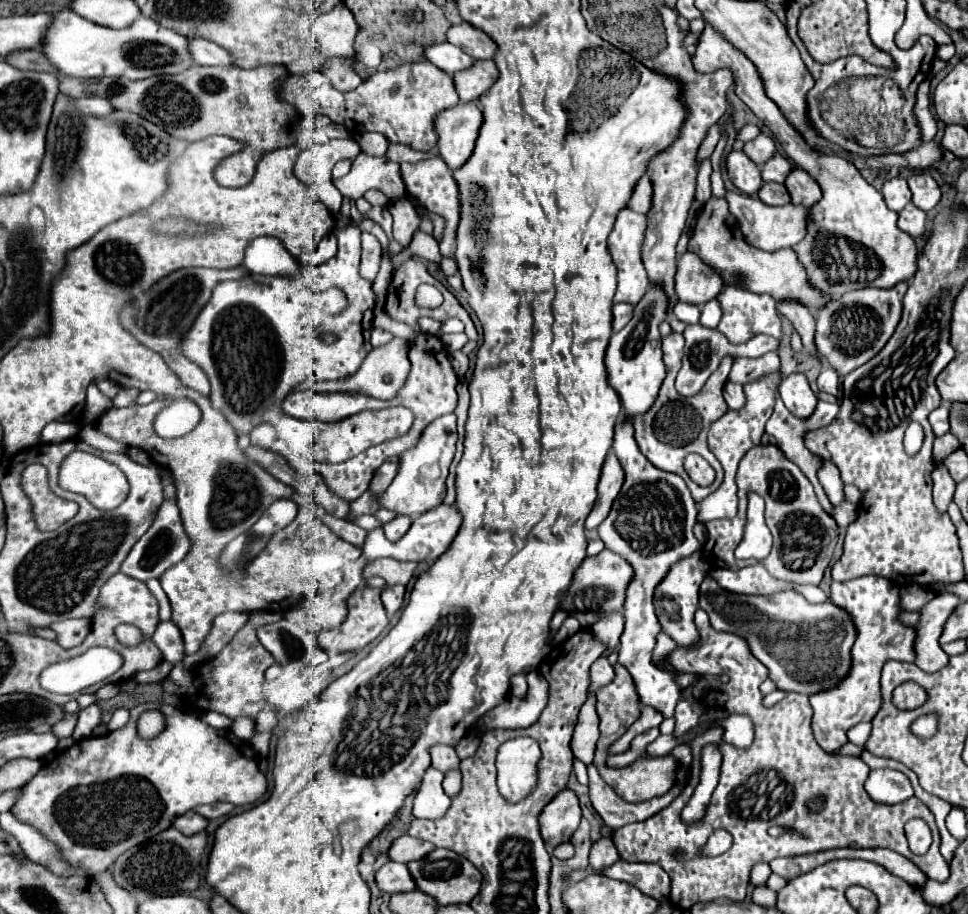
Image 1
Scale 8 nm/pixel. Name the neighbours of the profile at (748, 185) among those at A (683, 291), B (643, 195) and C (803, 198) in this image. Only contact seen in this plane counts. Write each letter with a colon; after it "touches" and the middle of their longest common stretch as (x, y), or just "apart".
A: apart
B: apart
C: apart

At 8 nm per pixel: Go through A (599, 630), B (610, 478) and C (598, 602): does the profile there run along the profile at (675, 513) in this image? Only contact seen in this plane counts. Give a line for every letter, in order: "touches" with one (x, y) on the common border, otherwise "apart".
A: touches (622, 628)
B: touches (620, 488)
C: touches (633, 572)

